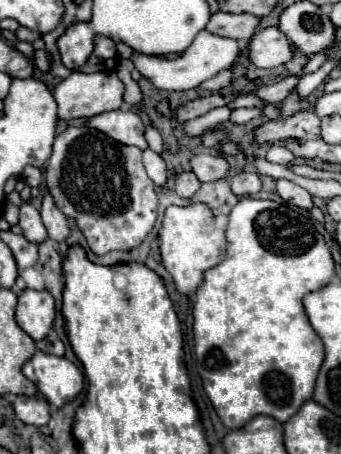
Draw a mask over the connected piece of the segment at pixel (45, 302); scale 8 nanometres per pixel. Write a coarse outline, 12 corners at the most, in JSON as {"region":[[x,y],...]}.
{"region":[[49,291],[19,295],[17,325],[43,341],[53,327],[55,299]]}

